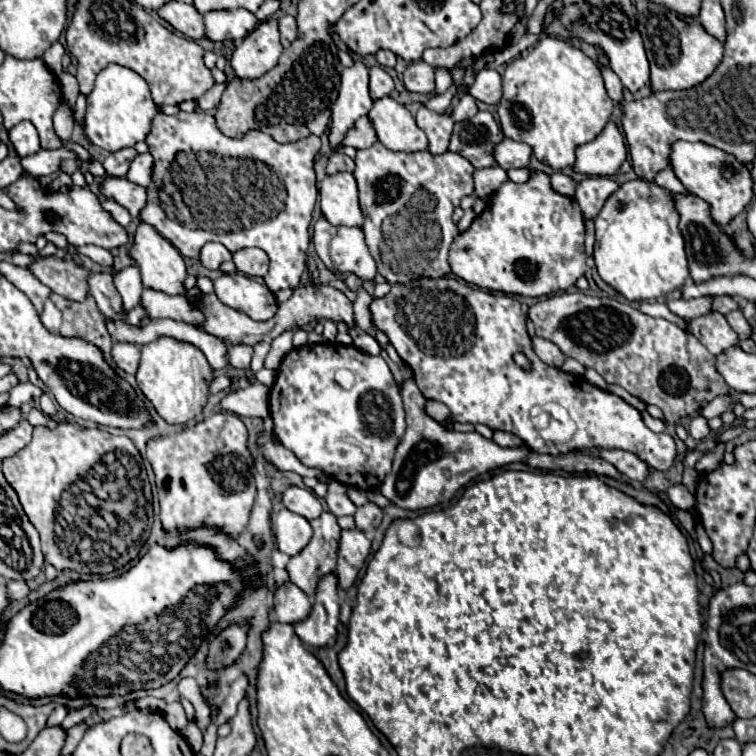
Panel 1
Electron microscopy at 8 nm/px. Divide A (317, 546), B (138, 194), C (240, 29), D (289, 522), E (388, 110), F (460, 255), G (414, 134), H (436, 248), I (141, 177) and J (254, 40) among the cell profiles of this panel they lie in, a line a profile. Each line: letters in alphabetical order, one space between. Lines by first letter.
A
B
C
D
E G
F
H
I
J

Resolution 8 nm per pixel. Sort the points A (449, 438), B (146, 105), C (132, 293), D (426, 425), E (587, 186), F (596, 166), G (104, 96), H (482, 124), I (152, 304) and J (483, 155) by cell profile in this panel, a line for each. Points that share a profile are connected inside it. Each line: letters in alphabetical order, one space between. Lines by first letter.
A D
B G
C
E
F
H J
I

